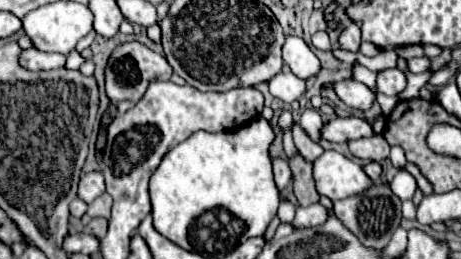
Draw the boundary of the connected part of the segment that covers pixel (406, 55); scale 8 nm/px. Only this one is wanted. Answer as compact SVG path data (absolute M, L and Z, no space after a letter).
M407 45L407 47L395 47L393 49L399 57L403 57L403 59L411 59L411 57L423 57L425 55L425 51L423 51L423 47L421 45Z

